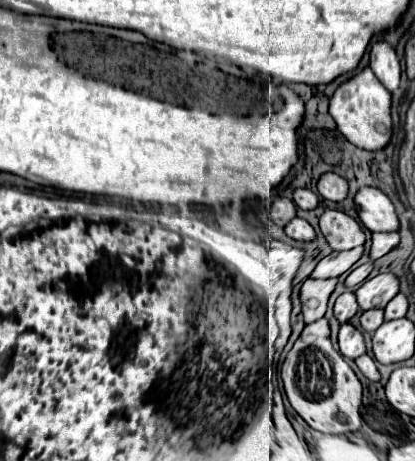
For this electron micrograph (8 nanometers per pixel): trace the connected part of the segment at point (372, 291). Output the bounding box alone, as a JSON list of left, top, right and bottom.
[355,273,399,311]

